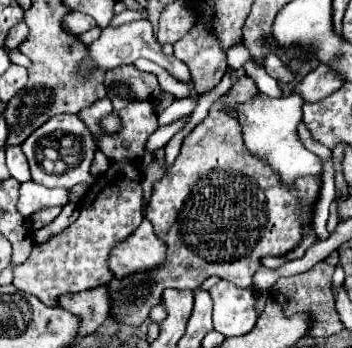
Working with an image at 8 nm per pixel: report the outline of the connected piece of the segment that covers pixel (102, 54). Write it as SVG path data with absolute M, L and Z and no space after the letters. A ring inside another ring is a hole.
M143 19L143 21L133 21L133 23L127 23L127 25L121 25L121 27L107 27L107 29L103 29L101 37L99 37L93 45L89 45L89 57L79 63L79 67L77 67L77 77L87 79L87 77L89 77L93 71L97 71L97 69L109 71L109 69L113 69L113 67L117 67L117 65L133 63L135 59L145 57L145 59L149 59L149 61L161 65L163 69L167 69L175 79L179 79L179 81L183 81L183 83L189 83L189 81L191 81L191 73L189 73L187 65L183 65L183 61L179 61L179 59L175 59L175 57L171 57L171 55L165 55L165 53L161 51L161 45L155 41L153 35L155 35L155 33L153 33L153 27L151 27L151 23L149 23L147 19Z

